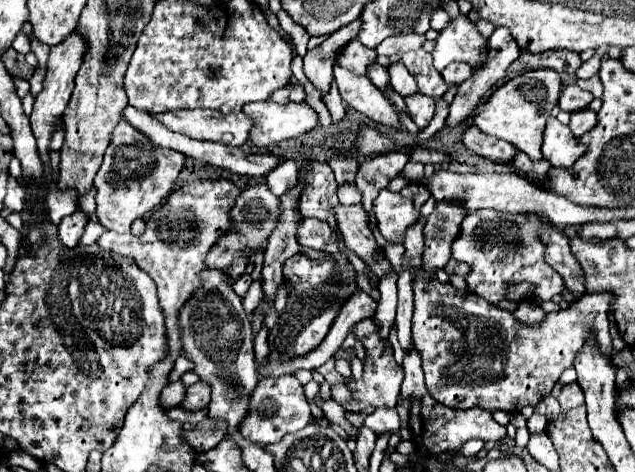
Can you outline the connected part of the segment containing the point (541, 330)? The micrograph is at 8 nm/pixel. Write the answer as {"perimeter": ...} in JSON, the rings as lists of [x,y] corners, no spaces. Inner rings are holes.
{"perimeter":[[[423,269],[417,271],[413,343],[423,359],[425,385],[429,395],[451,409],[483,407],[487,411],[521,413],[523,407],[535,407],[541,395],[551,393],[561,373],[573,367],[579,347],[595,331],[599,347],[611,353],[607,315],[615,303],[611,291],[583,295],[569,309],[549,313],[541,327],[521,325],[509,311],[487,303],[475,293],[457,291],[437,279],[425,281]]]}

